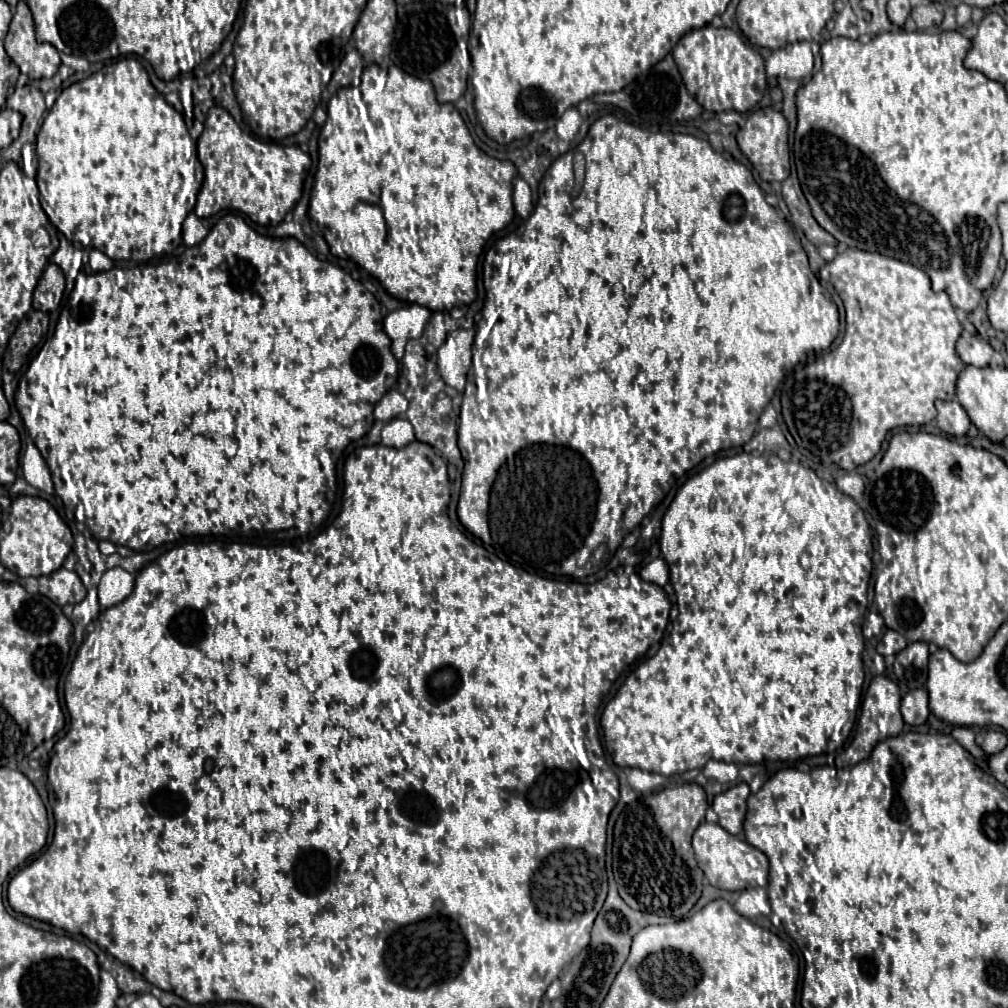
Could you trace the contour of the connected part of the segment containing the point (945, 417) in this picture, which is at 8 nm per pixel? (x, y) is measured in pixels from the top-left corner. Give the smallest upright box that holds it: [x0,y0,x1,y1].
[935,400,971,438]

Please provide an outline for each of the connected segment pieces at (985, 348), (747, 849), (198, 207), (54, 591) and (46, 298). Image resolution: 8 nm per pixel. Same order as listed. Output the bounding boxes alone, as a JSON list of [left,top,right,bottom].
[[957,334,993,368],[693,822,769,890],[193,106,311,226],[39,568,87,606],[33,262,65,312]]

